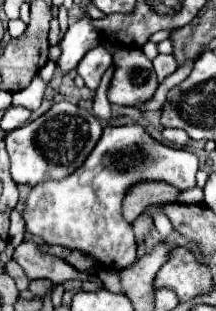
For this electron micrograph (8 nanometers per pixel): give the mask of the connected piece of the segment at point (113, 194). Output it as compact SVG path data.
M140 125L106 127L98 145L76 173L60 181L32 187L22 211L26 231L48 245L62 245L98 259L104 267L126 269L136 261L136 241L122 217L122 197L138 181L164 181L186 191L196 187L198 157L186 149L172 149L154 141Z

